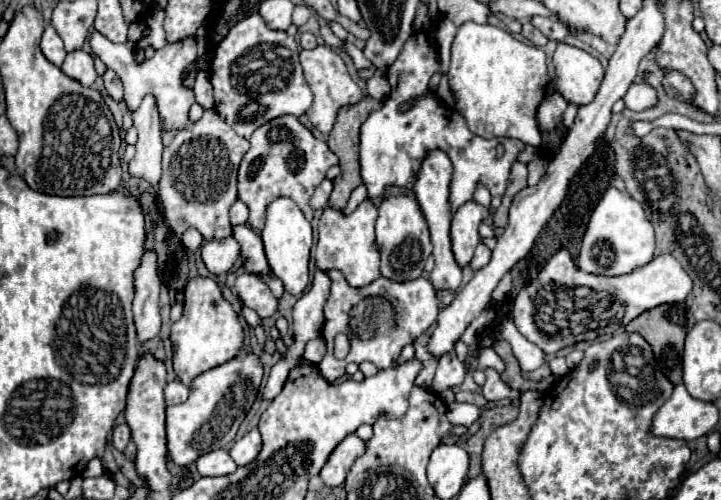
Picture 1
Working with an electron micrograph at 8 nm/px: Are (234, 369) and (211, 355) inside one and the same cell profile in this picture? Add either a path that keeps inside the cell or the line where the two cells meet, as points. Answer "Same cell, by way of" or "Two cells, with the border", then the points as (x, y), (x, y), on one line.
Two cells, with the border (189, 387), (197, 376), (232, 360), (242, 350)

